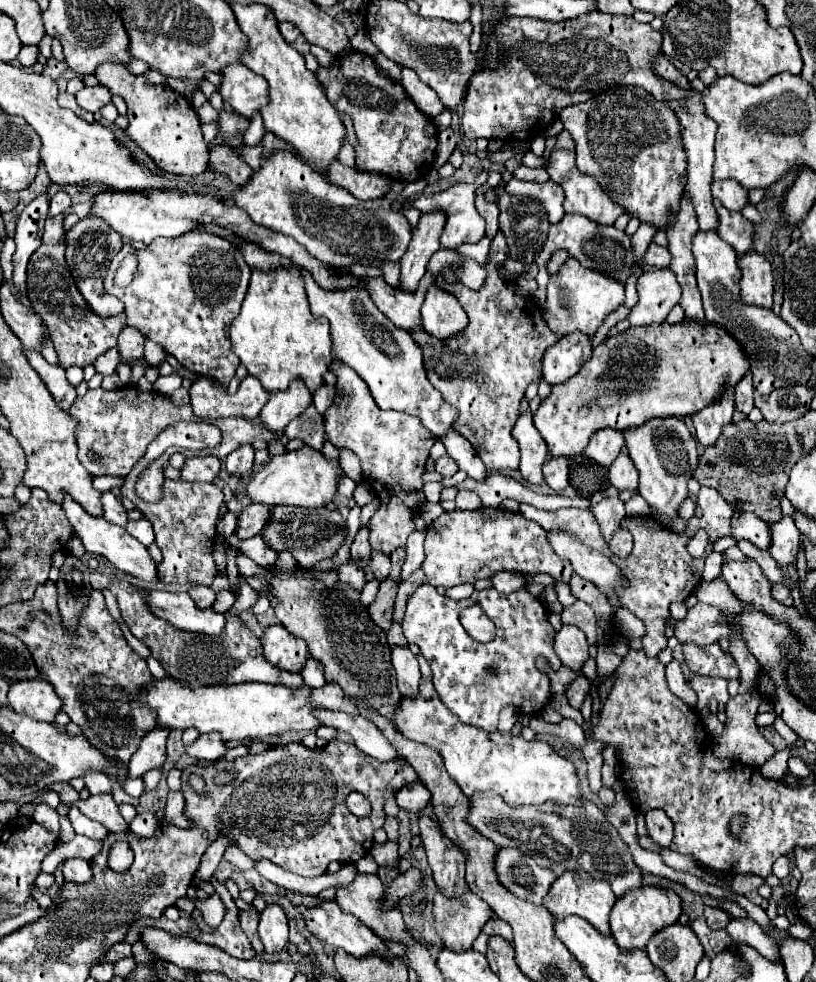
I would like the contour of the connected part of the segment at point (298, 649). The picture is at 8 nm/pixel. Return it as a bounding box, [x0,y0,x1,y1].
[261,624,307,672]

